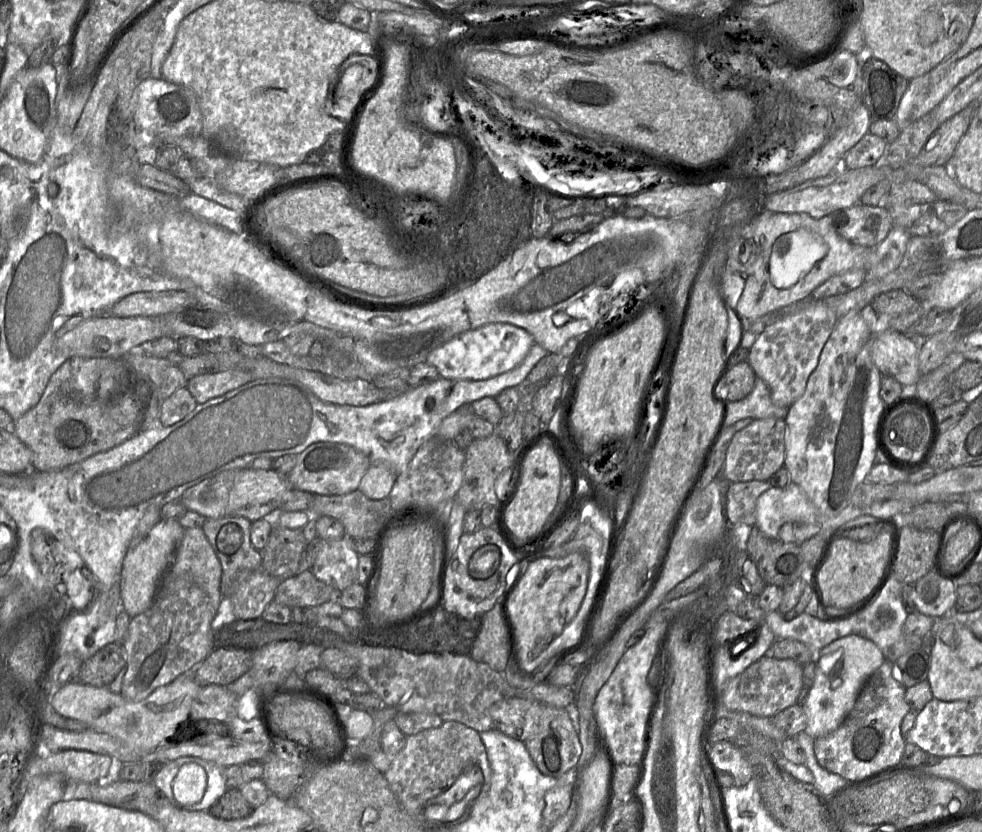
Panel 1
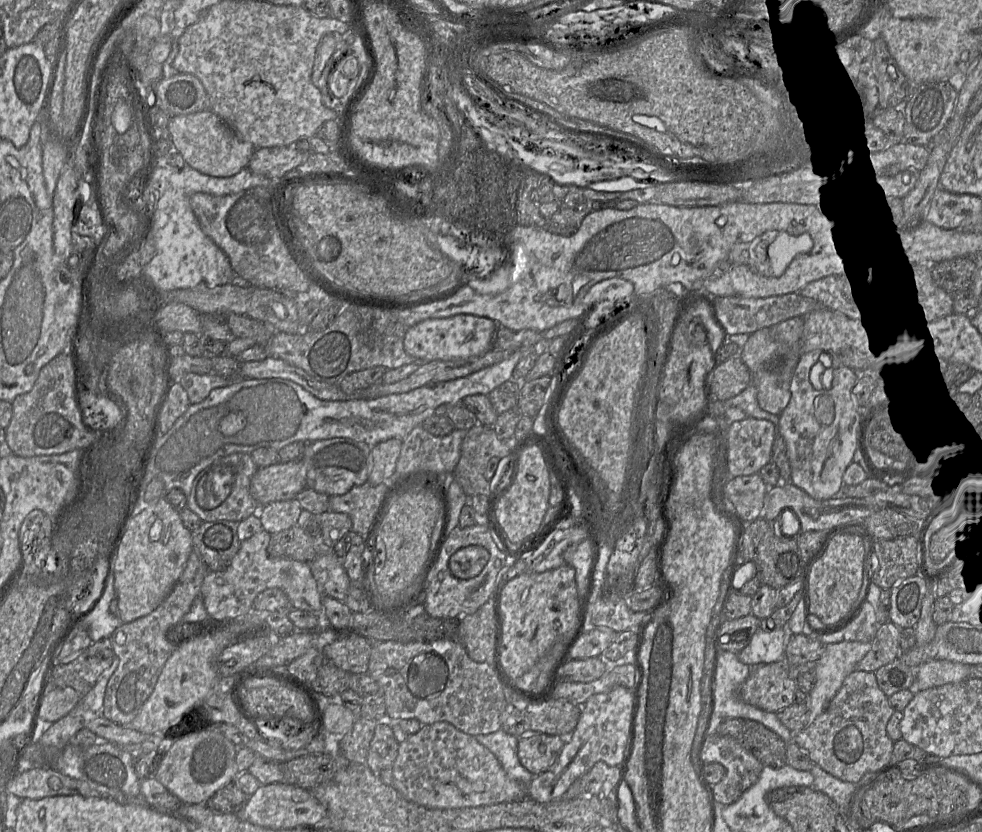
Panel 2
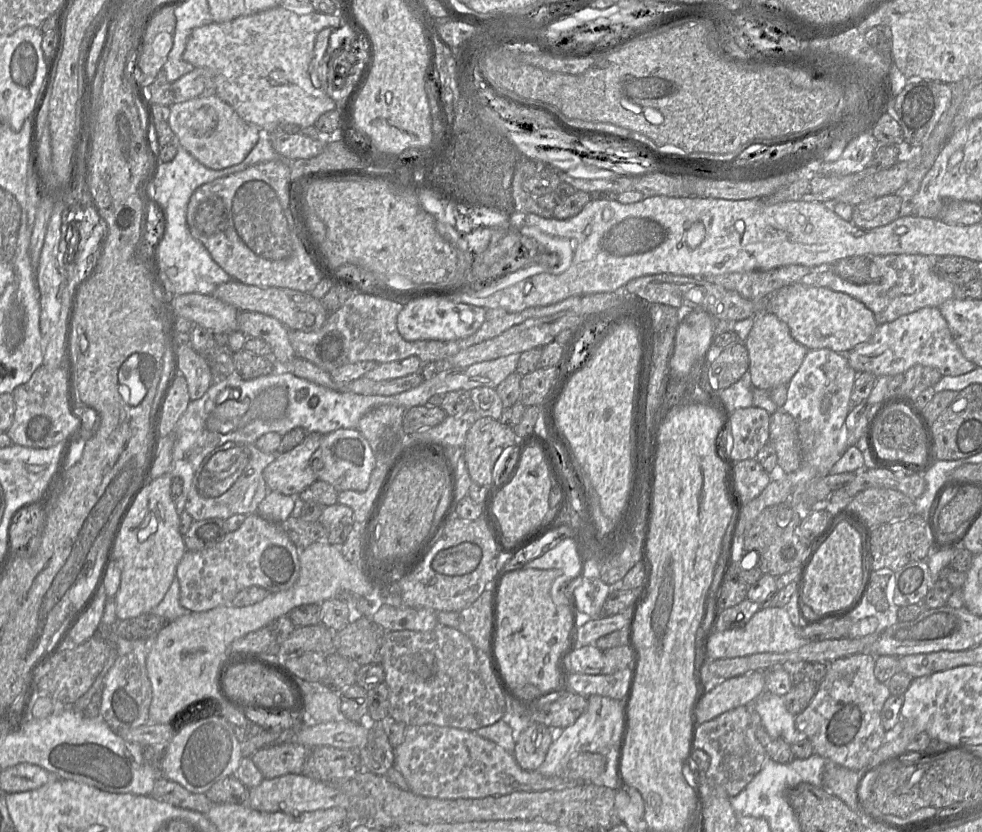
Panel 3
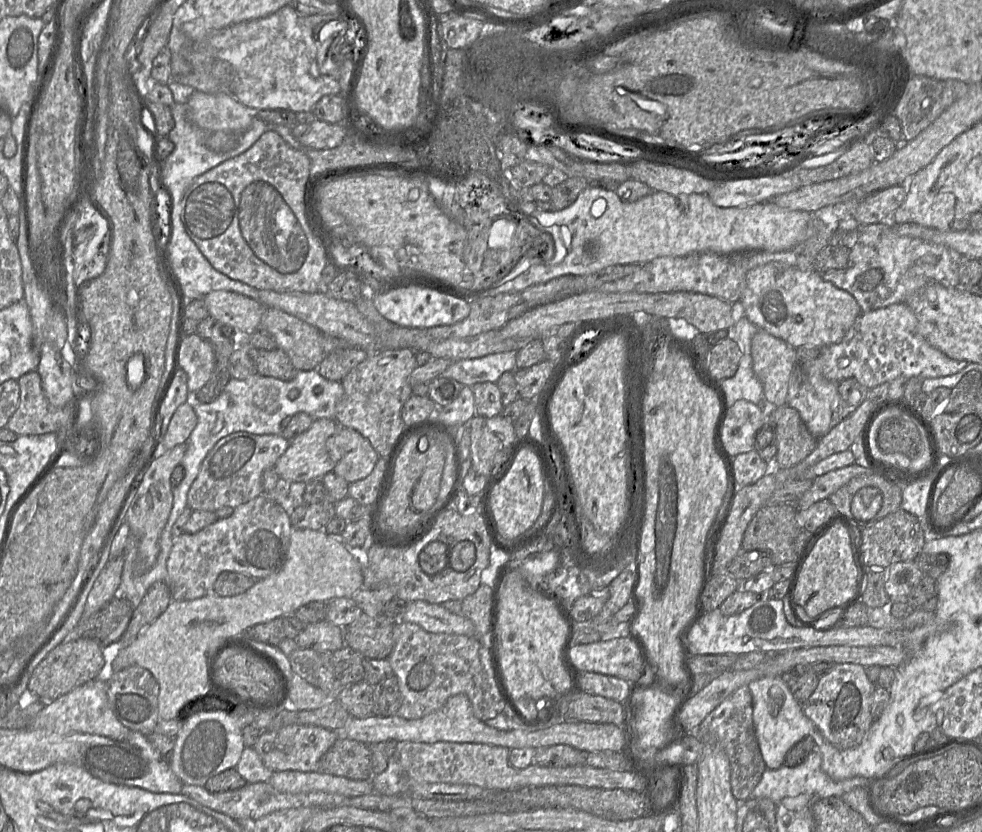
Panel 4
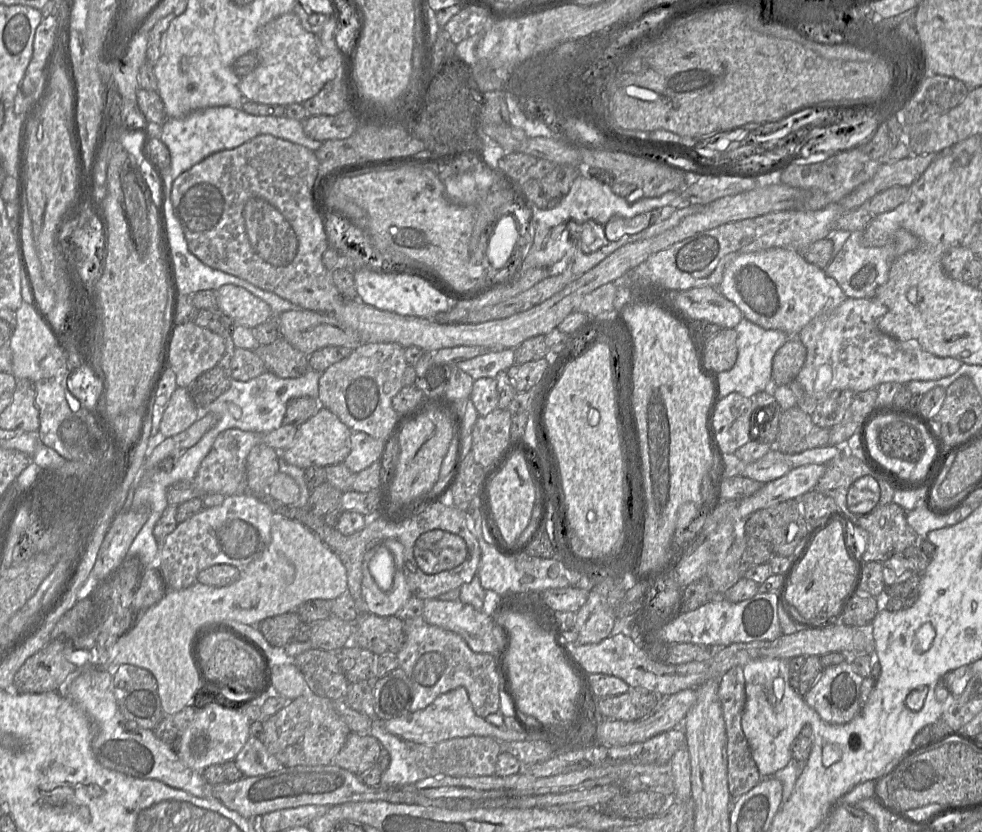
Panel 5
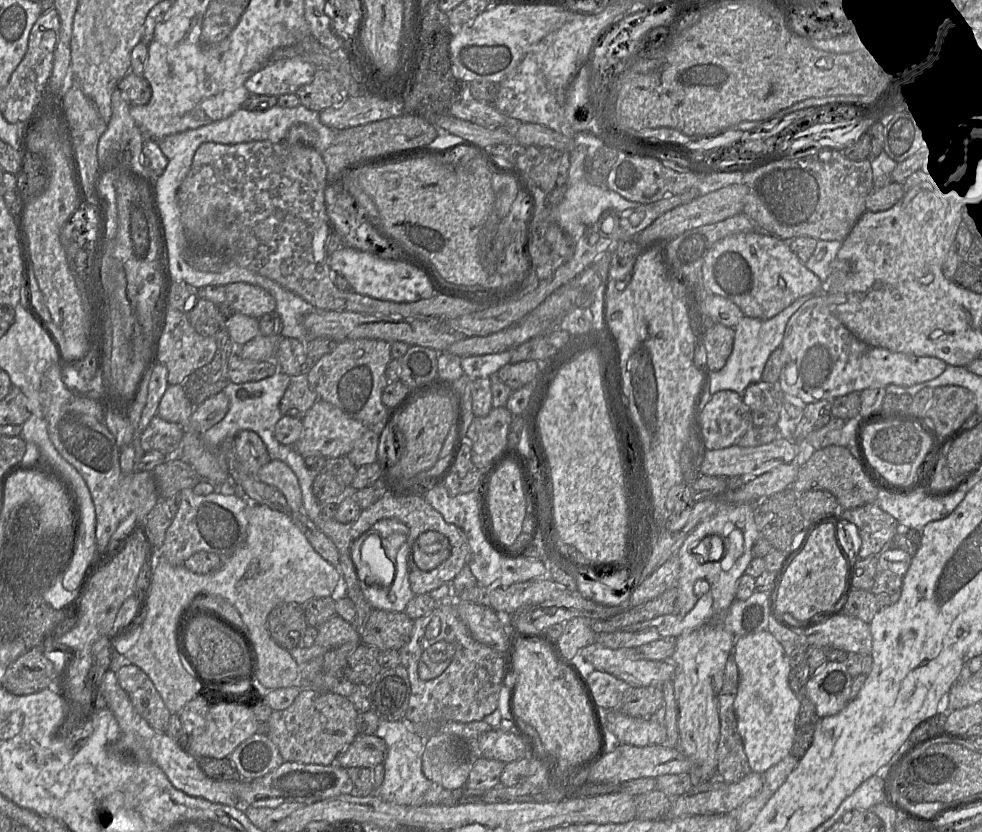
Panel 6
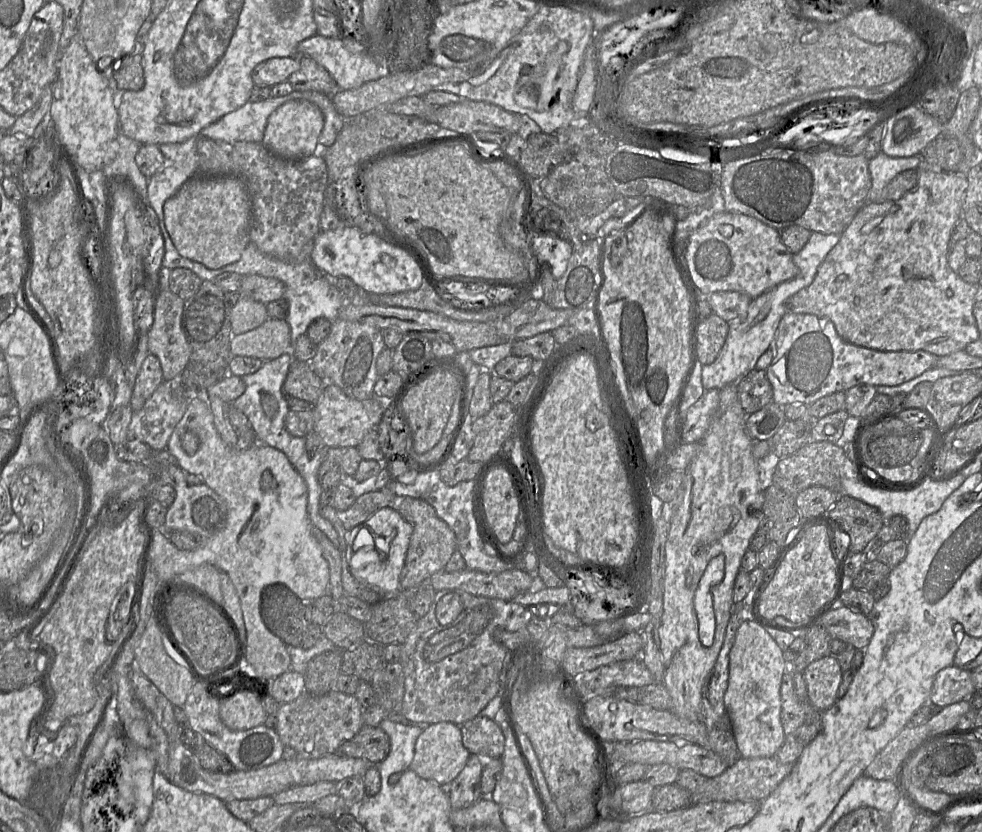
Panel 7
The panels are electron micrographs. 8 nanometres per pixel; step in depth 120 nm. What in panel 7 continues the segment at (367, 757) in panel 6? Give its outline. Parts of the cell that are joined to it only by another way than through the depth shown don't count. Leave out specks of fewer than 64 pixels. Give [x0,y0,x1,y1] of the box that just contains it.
[335,726,390,766]

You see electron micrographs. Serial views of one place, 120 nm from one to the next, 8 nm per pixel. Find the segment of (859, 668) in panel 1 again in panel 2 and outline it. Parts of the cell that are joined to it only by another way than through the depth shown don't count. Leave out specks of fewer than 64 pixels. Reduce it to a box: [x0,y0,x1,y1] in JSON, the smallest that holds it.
[810,640,873,716]

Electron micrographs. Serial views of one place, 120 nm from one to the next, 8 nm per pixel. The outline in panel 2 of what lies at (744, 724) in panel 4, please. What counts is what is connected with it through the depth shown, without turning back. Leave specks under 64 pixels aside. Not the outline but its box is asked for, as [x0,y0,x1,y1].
[700,734,763,805]

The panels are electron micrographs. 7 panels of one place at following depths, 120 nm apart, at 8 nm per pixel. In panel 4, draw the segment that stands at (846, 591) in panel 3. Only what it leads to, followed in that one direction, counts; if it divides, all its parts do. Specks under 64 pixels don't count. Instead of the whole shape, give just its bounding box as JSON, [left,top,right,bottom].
[792,523,859,621]

